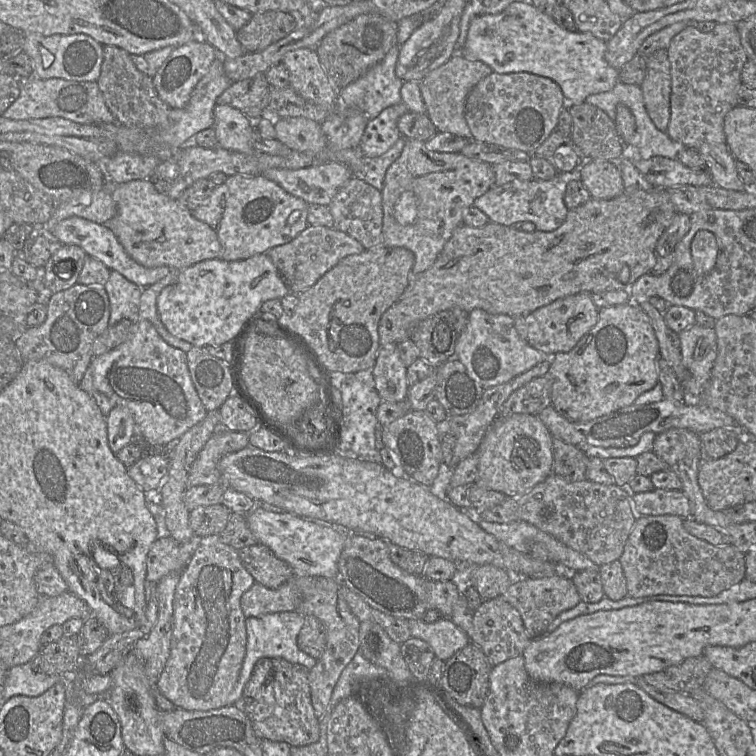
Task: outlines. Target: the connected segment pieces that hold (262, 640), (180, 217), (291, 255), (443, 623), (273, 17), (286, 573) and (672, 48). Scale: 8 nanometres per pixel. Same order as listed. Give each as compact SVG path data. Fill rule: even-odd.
M286 611L263 614L257 617L246 618L247 646L246 654L239 674L237 684L230 695L230 705L240 704L244 687L261 658L283 658L293 664L300 664L311 670L317 660L301 651L297 645L297 637L304 624L304 616L297 611Z
M149 179L113 185L111 195L116 204L116 214L104 225L115 234L128 255L139 264L148 268L168 266L183 270L200 261L219 258L222 246L216 232L208 224L194 218L177 200L157 192Z
M309 225L292 241L275 246L266 254L284 279L290 292L300 294L312 287L327 271L348 255L359 254L365 248L348 234L333 227Z
M444 618L434 623L426 623L423 619L409 619L408 625L412 637L427 642L432 647L436 658L442 661L447 661L470 642L466 632L459 628L451 618Z
M268 10L252 14L248 23L237 30L236 36L245 53L260 52L287 36L299 25L300 19L289 12Z
M261 543L244 547L238 554L255 582L269 589L280 587L294 575L288 563L276 557L270 548Z
M716 24L710 32L700 32L696 26L690 25L675 35L667 49L671 65L671 117L666 133L685 147L699 149L703 143L727 144L724 133L724 118L727 113L738 106L737 91L741 82L743 66L748 61L742 47L738 24Z

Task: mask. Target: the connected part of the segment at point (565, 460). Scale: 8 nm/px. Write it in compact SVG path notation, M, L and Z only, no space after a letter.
M553 438L552 454L552 473L570 482L586 479L589 457L578 446Z

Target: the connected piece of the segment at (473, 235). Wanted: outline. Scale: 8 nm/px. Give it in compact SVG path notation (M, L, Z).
M636 189L625 190L612 199L590 198L584 204L568 210L562 225L550 232L525 232L490 221L481 227L461 224L453 231L434 264L426 271L412 275L398 301L383 313L378 324L380 345L405 341L410 338L412 328L418 322L451 308L466 312L482 309L490 314L516 317L581 292L629 291L639 277L650 273L655 266L656 243L675 215L676 210L666 189Z

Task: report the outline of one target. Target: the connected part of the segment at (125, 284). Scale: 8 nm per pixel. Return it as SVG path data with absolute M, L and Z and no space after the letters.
M112 270L104 288L110 303L109 326L123 319L138 321L140 298L143 288Z

